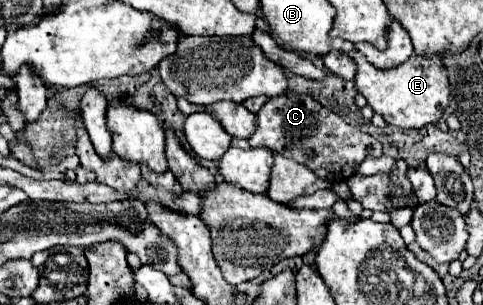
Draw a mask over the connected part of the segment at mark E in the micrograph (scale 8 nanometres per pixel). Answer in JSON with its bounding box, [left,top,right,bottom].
[352,49,450,129]

